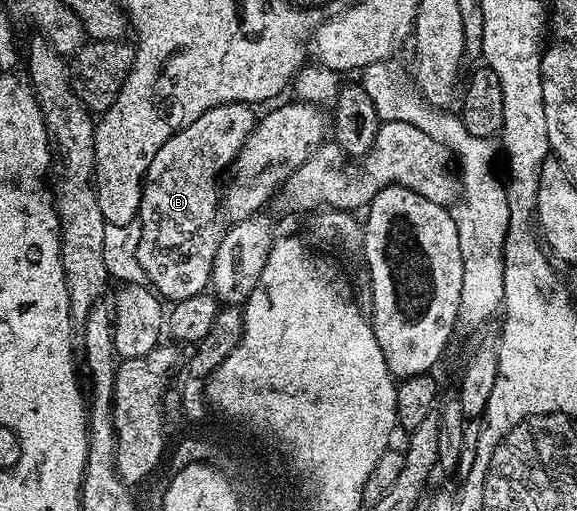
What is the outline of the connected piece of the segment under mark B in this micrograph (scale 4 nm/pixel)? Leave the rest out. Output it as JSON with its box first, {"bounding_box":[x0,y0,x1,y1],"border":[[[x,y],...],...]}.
{"bounding_box":[137,105,257,302],"border":[[[218,105],[205,111],[189,127],[177,131],[153,155],[147,174],[143,176],[143,194],[137,220],[141,227],[137,259],[144,268],[147,285],[164,302],[189,299],[189,295],[204,292],[210,286],[214,256],[221,236],[221,178],[230,170],[257,120],[256,110],[249,105]]]}

